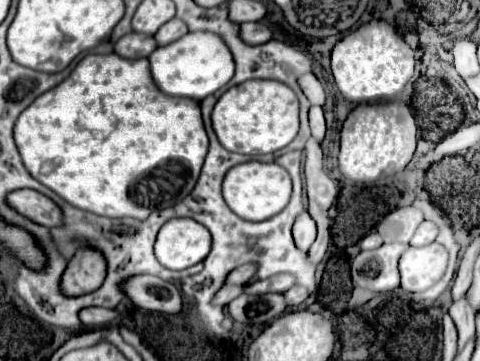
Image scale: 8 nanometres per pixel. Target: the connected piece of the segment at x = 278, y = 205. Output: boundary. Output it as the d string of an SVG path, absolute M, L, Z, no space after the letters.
M245 162L239 166L233 166L223 180L223 198L227 206L243 220L249 222L261 222L269 220L275 214L279 214L287 204L291 196L291 178L285 168L279 164L263 164L263 162Z

